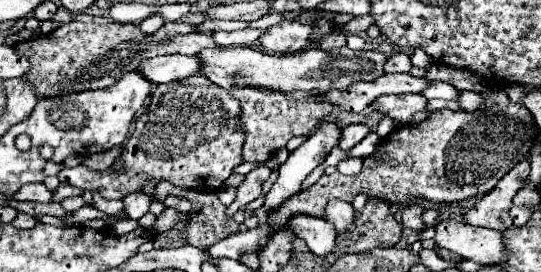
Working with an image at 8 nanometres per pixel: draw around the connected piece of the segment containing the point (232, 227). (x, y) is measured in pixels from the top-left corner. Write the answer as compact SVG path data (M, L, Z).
M161 182L155 190L155 196L179 196L187 198L191 202L191 216L187 220L185 228L185 242L207 249L228 235L239 232L239 224L225 214L225 208L217 194L213 192L199 192L199 190L179 190L175 186L169 186L167 182Z

